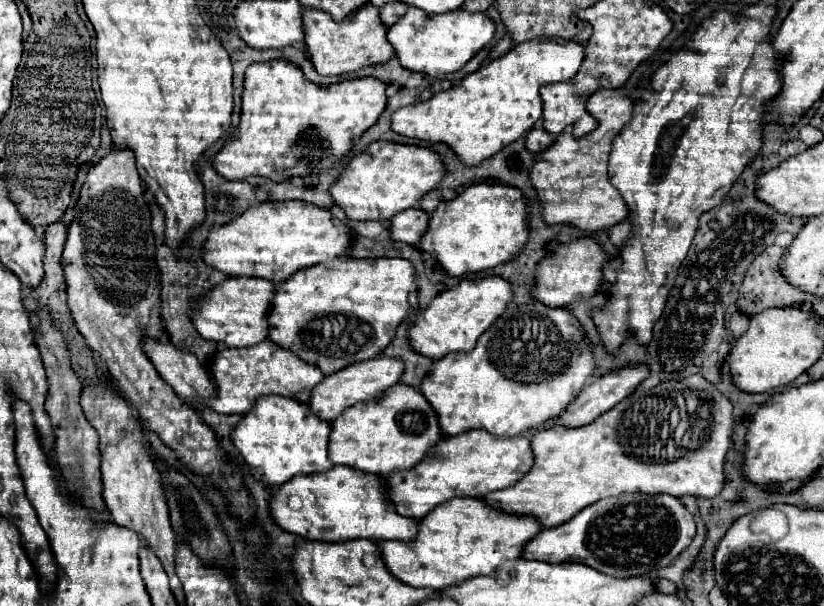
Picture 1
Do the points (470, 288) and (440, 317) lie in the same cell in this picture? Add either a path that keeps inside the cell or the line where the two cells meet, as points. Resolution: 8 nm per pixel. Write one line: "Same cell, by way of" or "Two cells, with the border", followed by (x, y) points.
Same cell, by way of (457, 313)

